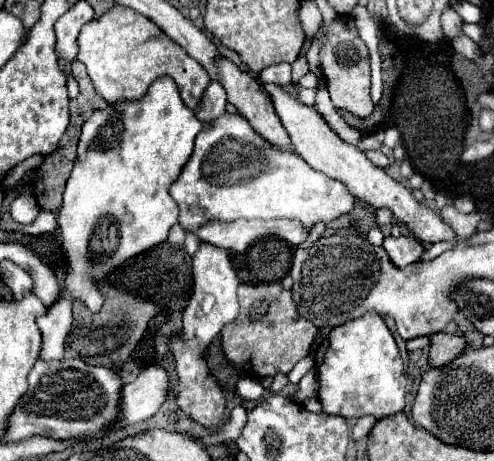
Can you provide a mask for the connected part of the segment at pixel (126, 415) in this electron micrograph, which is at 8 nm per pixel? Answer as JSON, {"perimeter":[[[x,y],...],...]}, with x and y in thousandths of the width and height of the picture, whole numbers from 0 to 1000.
{"perimeter":[[[320,790],[296,794],[279,811],[279,820],[255,833],[247,846],[243,924],[263,924],[308,907],[328,885],[340,855],[344,855],[340,807]]]}

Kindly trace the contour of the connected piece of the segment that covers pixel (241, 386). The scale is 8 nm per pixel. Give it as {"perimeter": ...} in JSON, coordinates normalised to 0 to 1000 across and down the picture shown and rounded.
{"perimeter":[[[490,811],[482,824],[482,855],[498,868],[526,868],[534,859],[534,842],[518,820],[510,824],[510,816]]]}

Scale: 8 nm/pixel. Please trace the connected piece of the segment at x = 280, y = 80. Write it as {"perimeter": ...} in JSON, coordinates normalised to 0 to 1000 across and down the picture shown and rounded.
{"perimeter":[[[571,134],[559,143],[543,143],[522,161],[530,182],[567,182],[567,187],[583,187],[587,182],[587,139]]]}

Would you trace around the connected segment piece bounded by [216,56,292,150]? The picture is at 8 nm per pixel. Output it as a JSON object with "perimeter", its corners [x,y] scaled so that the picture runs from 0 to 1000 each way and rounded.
{"perimeter":[[[445,121],[445,130],[437,130],[437,148],[445,148],[445,182],[457,195],[462,221],[474,226],[486,239],[486,247],[510,269],[510,278],[530,299],[538,299],[547,312],[555,312],[563,321],[575,321],[575,325],[591,325],[587,295],[583,295],[583,286],[571,282],[567,256],[559,252],[559,243],[551,234],[551,217],[543,217],[543,200],[534,200],[526,178],[518,169],[510,169],[502,156],[486,156],[486,148],[478,148],[466,130],[457,130],[449,121]]]}

